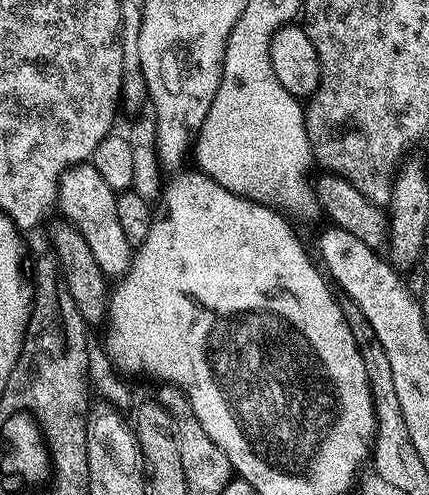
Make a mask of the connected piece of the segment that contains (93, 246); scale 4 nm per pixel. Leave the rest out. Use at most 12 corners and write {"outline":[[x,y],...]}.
{"outline":[[91,161],[66,168],[59,214],[86,237],[108,277],[134,249],[118,222],[117,194]]}

